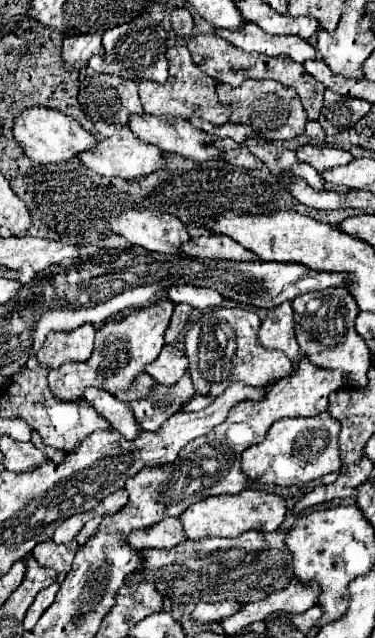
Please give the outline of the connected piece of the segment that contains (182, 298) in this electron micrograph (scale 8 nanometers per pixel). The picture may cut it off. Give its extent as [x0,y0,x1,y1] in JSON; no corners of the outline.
[166,286,224,310]

